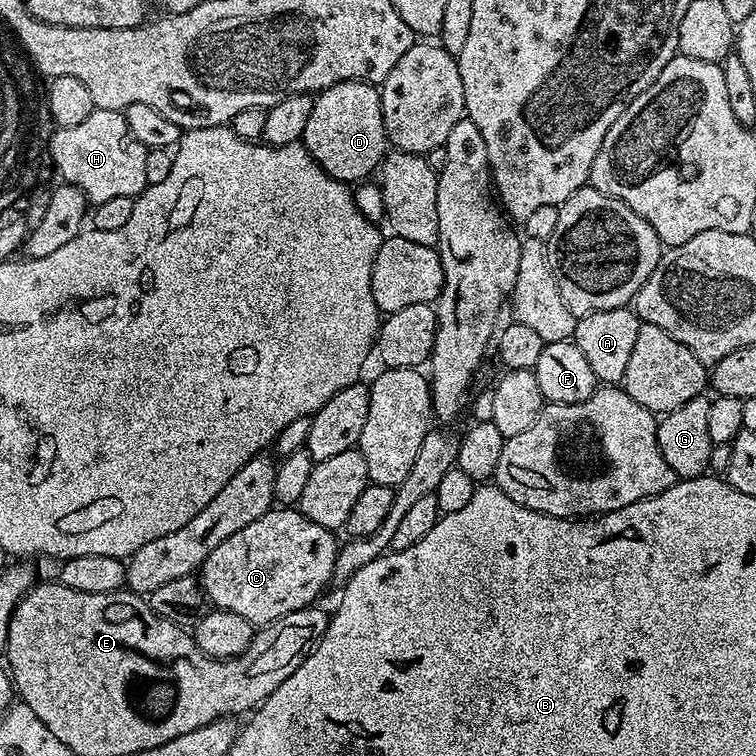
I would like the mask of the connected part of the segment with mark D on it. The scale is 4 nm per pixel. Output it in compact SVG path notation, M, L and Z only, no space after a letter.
M347 80L319 93L314 99L314 110L310 110L310 119L306 121L302 143L314 162L336 180L367 181L371 177L368 175L379 169L390 148L379 87L361 80Z

